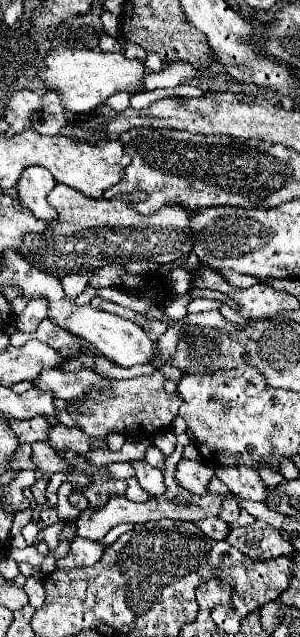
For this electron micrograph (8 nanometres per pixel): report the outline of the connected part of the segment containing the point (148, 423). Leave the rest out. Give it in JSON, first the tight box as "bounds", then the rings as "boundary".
{"bounds":[66,371,184,441],"boundary":[[[154,371],[152,375],[142,375],[142,377],[134,377],[134,379],[112,379],[108,377],[108,381],[112,381],[112,393],[88,393],[88,397],[84,397],[84,401],[66,401],[66,411],[70,413],[70,417],[76,421],[76,427],[80,427],[90,441],[94,439],[106,439],[110,433],[122,433],[126,435],[126,431],[134,433],[134,435],[156,435],[158,431],[164,431],[172,425],[172,421],[178,415],[178,409],[184,401],[180,401],[178,393],[166,393],[164,389],[164,381],[166,377],[160,371]]]}

